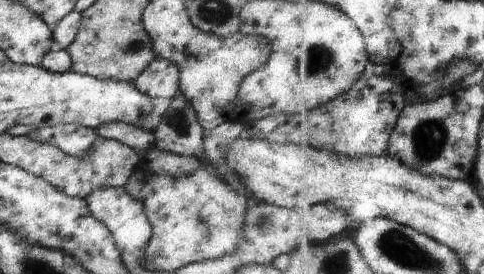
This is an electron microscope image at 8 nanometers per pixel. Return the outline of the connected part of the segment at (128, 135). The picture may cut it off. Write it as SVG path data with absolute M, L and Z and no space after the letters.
M109 121L109 123L99 125L95 131L97 131L97 135L100 135L102 139L121 141L121 143L125 143L125 145L128 145L136 152L149 151L151 145L156 141L154 133L145 131L145 129L137 127L136 124Z

